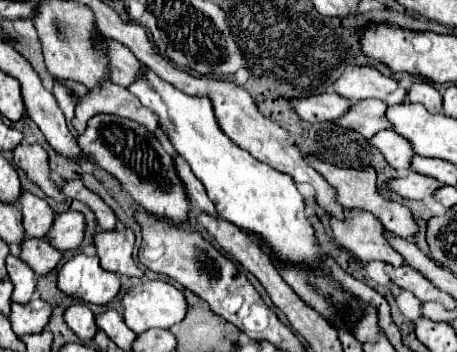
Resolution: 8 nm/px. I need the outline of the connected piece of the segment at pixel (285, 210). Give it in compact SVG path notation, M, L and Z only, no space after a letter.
M142 67L136 81L126 89L136 95L144 107L158 115L160 129L174 145L176 153L188 161L192 173L204 183L222 219L262 237L270 245L274 257L284 263L316 265L320 261L322 251L314 241L314 229L304 215L304 199L292 177L236 147L234 141L220 131L208 97L192 97L182 93L162 81L148 67Z

